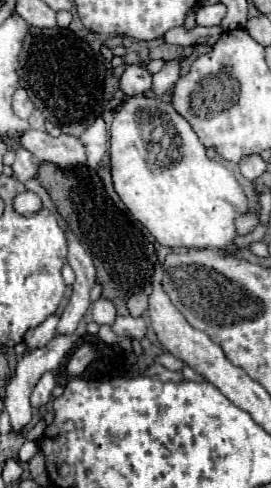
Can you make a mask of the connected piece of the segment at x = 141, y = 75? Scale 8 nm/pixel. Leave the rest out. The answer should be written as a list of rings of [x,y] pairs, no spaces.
[[[139,64],[125,66],[125,72],[119,78],[119,90],[125,96],[145,94],[149,88],[151,88],[151,74],[143,66],[139,66]]]

